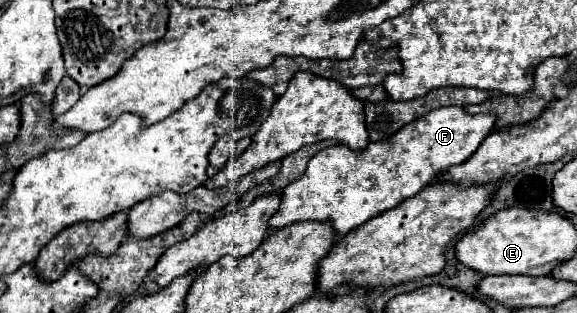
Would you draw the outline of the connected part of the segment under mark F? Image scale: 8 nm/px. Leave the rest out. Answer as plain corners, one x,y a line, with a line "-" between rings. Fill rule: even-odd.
448,106
448,108
436,108
434,112
428,112
426,116
406,124
394,136
390,136
386,140
370,142
368,148
364,148
364,150
350,152
350,148
340,146
340,144
324,148
308,162
304,176
300,180
290,182
284,188
284,192
280,196
280,200
282,200
280,208
270,218
270,228
278,230
288,224
302,222
302,220
316,220
316,222
328,220
336,232
336,240
340,240
352,228
368,222
376,214
382,214
394,206
398,206
402,200
418,194
424,186
428,186
432,180
436,180
440,174
444,174
450,166
466,162
478,150
482,140
494,130
494,124
496,124
496,116
492,116
492,114
472,116
458,106

